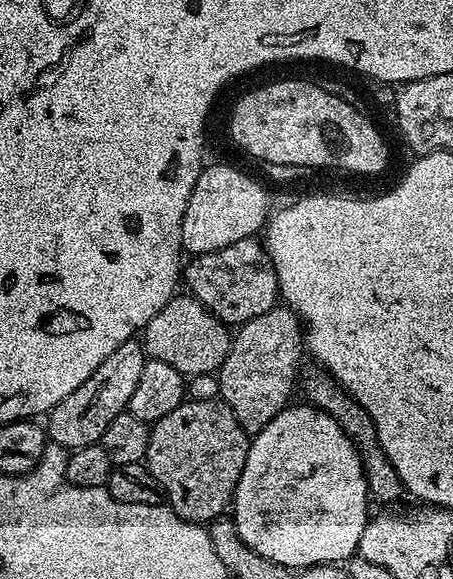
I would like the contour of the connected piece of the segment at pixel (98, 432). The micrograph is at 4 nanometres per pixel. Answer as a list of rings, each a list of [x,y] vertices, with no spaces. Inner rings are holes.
[[[136,338],[128,339],[107,361],[75,389],[75,393],[67,393],[59,405],[55,405],[47,412],[47,435],[58,447],[72,449],[100,443],[107,425],[115,421],[115,417],[128,408],[131,393],[135,393],[135,385],[139,385],[139,373],[143,373],[143,365],[147,361],[144,346]]]

